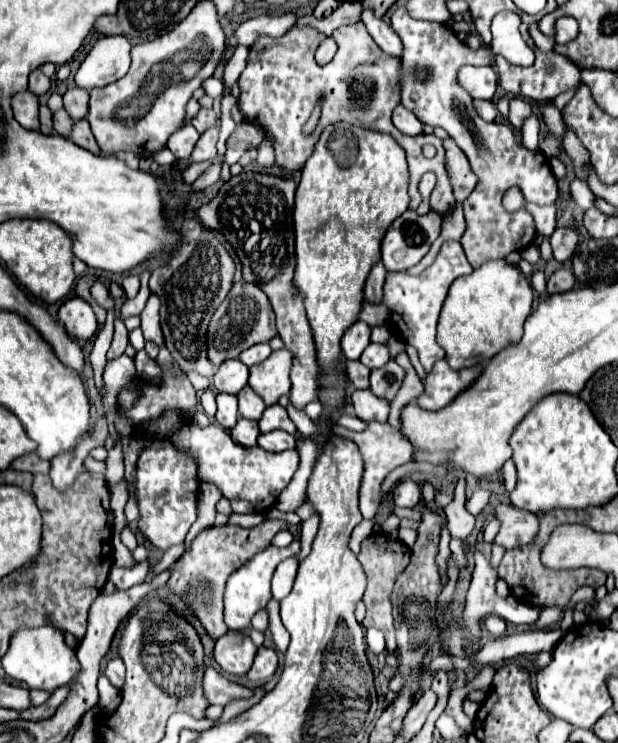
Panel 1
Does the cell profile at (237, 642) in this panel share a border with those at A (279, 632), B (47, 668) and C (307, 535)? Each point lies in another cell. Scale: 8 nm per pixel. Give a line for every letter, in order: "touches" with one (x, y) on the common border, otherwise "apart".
A: apart
B: apart
C: apart

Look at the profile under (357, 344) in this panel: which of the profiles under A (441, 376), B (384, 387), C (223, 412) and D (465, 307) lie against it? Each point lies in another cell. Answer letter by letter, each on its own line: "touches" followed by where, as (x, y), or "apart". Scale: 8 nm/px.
A: apart
B: apart
C: apart
D: apart

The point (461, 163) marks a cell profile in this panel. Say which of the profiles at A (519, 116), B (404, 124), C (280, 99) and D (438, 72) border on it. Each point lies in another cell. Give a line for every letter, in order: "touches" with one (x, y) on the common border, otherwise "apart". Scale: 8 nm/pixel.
A: apart
B: apart
C: touches (447, 173)
D: touches (469, 164)

